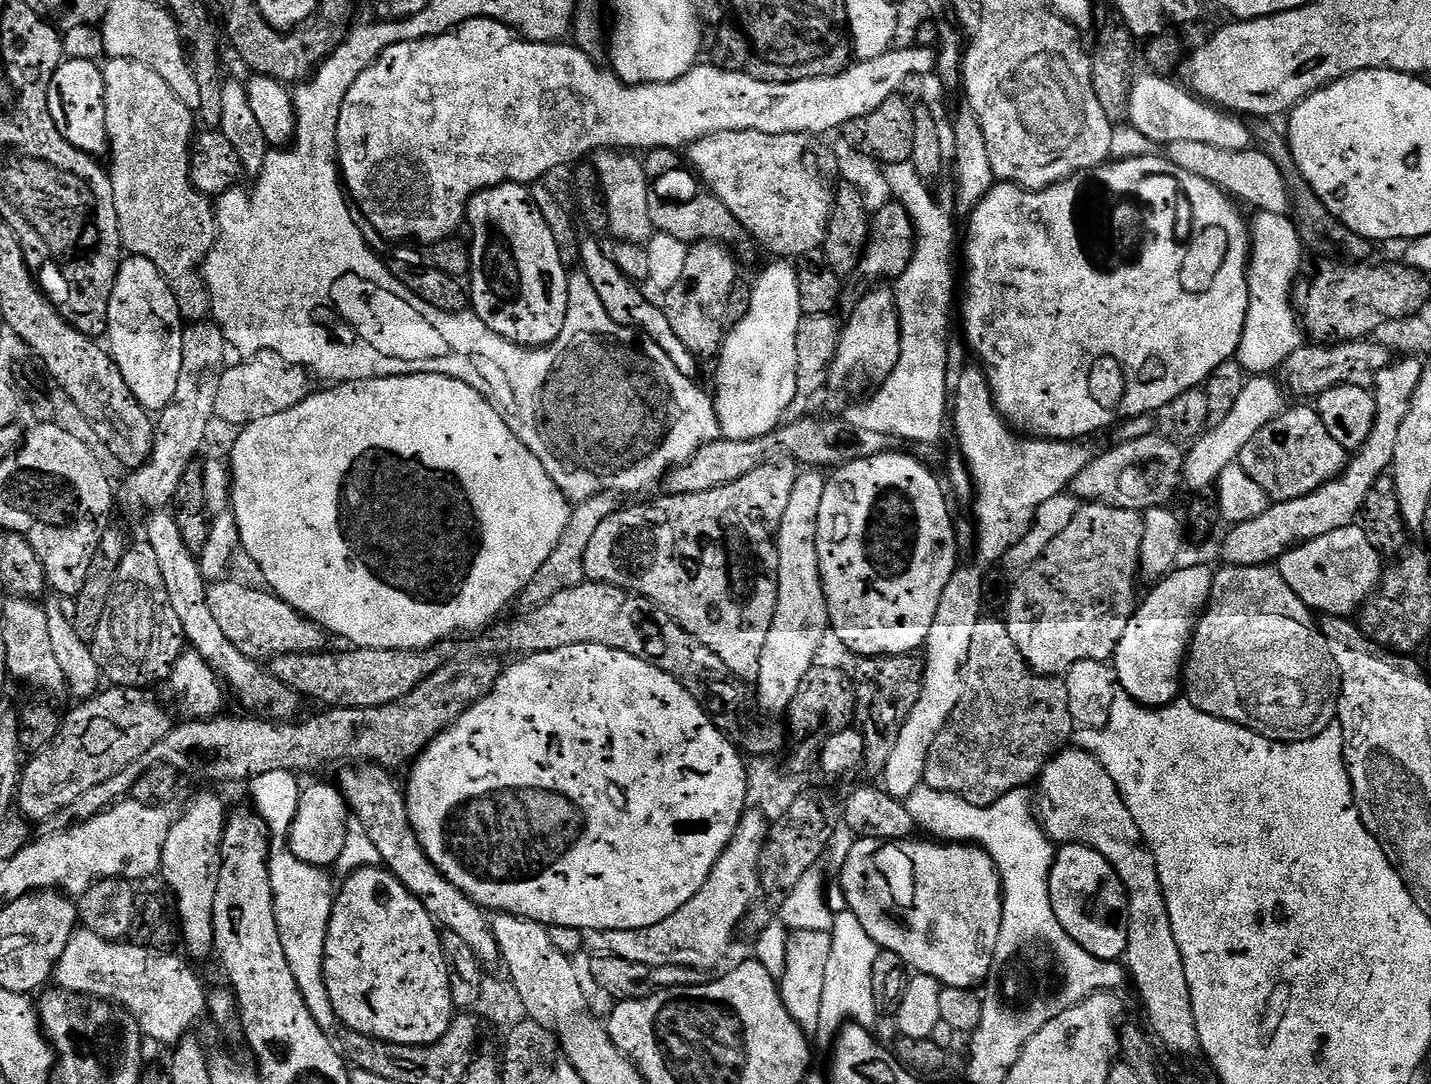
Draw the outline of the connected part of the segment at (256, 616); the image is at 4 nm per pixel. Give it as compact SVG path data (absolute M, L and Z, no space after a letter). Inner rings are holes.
M232 579L215 581L208 589L208 601L214 618L218 618L218 626L222 626L222 634L226 634L242 654L257 662L268 662L273 656L319 652L325 647L325 629L315 620L309 620L271 590L247 588Z

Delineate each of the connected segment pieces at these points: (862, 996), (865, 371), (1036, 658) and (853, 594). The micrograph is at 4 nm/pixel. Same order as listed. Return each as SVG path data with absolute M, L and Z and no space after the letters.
M845 910L835 913L834 919L836 921L830 925L832 945L830 963L826 966L826 987L822 989L820 1019L820 1031L829 1038L835 1037L849 1022L871 1029L876 1016L878 1017L874 998L873 970L874 958L877 957L879 949L853 912Z
M877 286L856 303L848 324L843 325L840 345L828 374L828 383L834 389L848 384L852 376L869 376L872 380L887 380L898 366L900 357L900 315L896 309L896 293L891 287Z
M1085 503L1074 522L1050 542L1050 546L1029 568L1019 573L1020 581L1008 600L1006 623L1014 646L1039 676L1060 676L1083 660L1111 661L1116 647L1126 634L1126 626L1138 607L1136 575L1141 575L1140 551L1144 534L1141 513L1111 508L1105 504Z
M904 450L878 454L874 458L862 458L835 469L834 474L827 477L822 506L818 506L816 519L816 549L820 563L820 580L824 583L824 597L828 603L828 618L831 631L857 657L866 656L907 656L921 651L928 643L930 626L934 622L934 614L938 614L938 604L950 578L958 567L958 549L956 547L956 525L954 516L948 513L948 500L936 481L936 476L915 455L907 456Z

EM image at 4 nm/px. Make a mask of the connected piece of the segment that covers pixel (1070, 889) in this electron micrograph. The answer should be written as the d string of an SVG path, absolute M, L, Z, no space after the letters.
M1066 844L1057 851L1048 879L1050 902L1062 930L1095 960L1116 962L1128 951L1128 891L1114 866L1087 844Z

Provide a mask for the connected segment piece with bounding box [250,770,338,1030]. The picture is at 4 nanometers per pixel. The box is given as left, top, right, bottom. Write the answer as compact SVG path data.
M273 770L270 774L262 774L250 782L252 800L255 811L268 823L270 833L270 851L268 853L268 873L272 883L272 897L276 903L276 921L280 937L286 950L286 962L290 962L290 974L294 974L294 982L298 982L298 990L310 1010L310 1014L325 1030L337 1027L336 1011L330 1002L330 994L326 990L324 977L324 951L326 950L326 934L328 923L332 917L332 901L334 884L323 868L315 868L302 862L290 850L288 835L294 822L294 814L298 810L298 802L302 791L297 777L286 770Z

